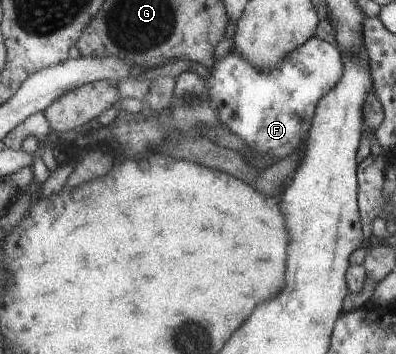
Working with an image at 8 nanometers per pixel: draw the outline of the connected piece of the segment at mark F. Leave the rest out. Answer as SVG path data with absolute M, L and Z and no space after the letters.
M314 35L306 43L289 51L277 68L269 72L259 72L244 56L239 56L230 49L225 57L212 65L210 77L205 79L205 87L209 90L222 127L227 127L258 153L270 153L278 160L305 143L318 101L333 89L344 71L341 56L336 45L330 45Z

